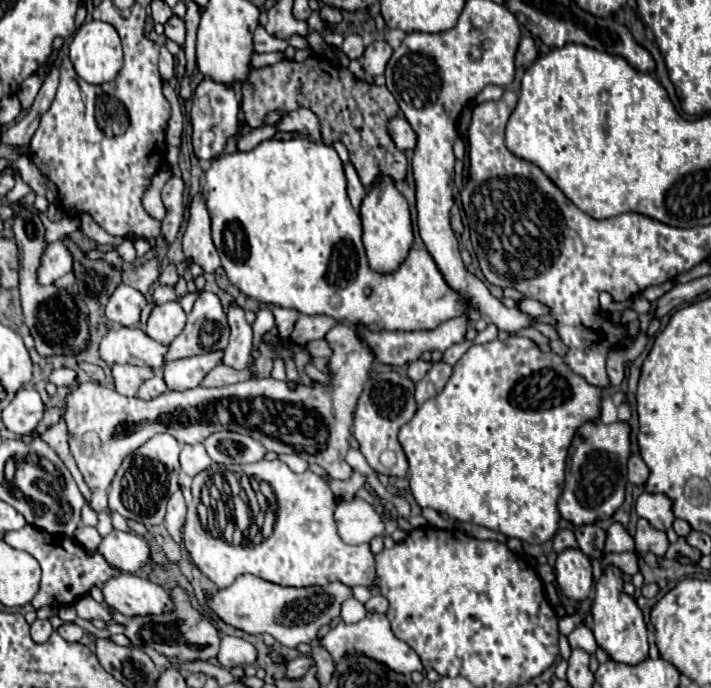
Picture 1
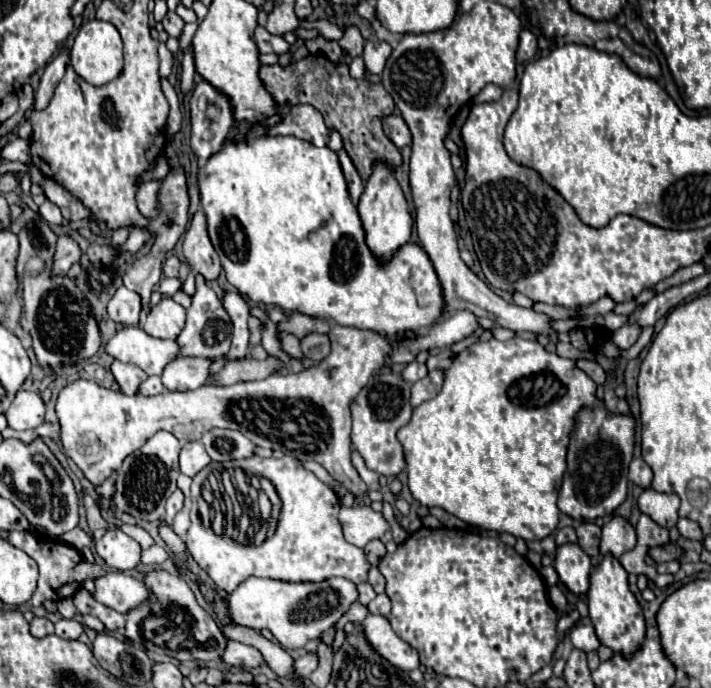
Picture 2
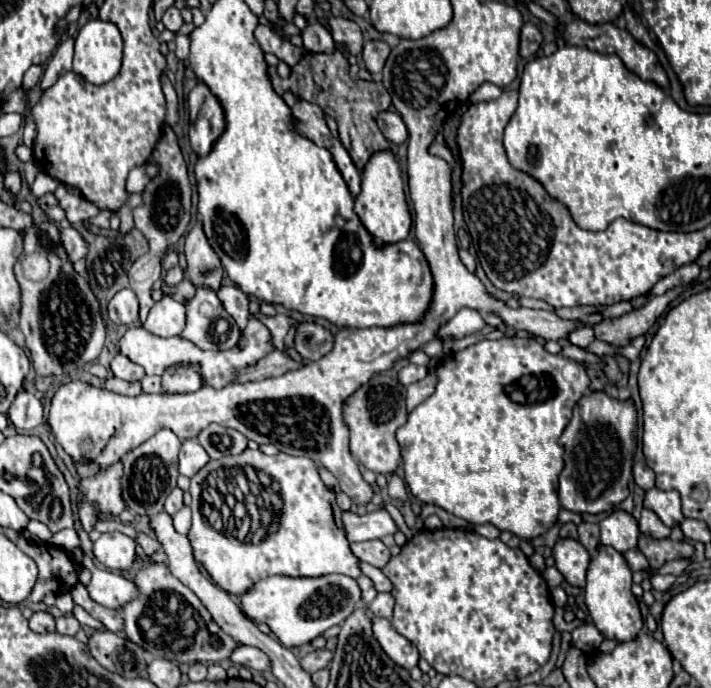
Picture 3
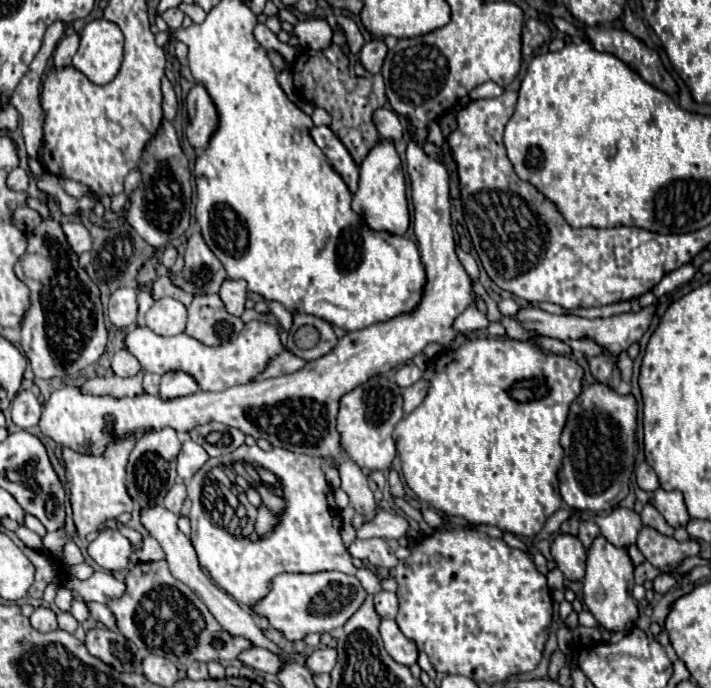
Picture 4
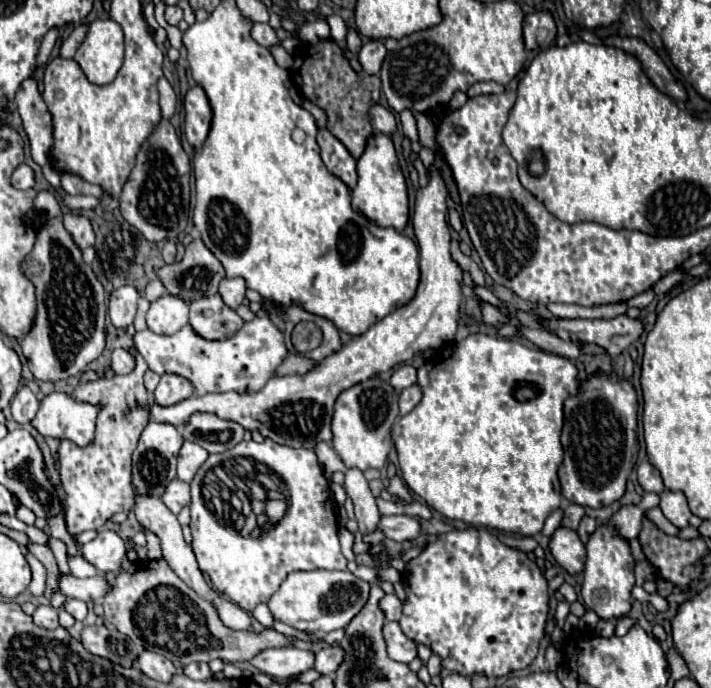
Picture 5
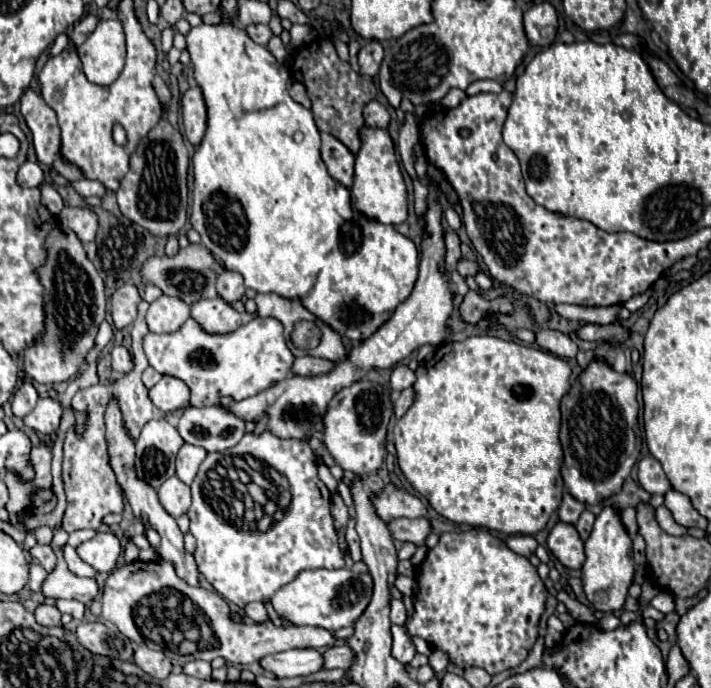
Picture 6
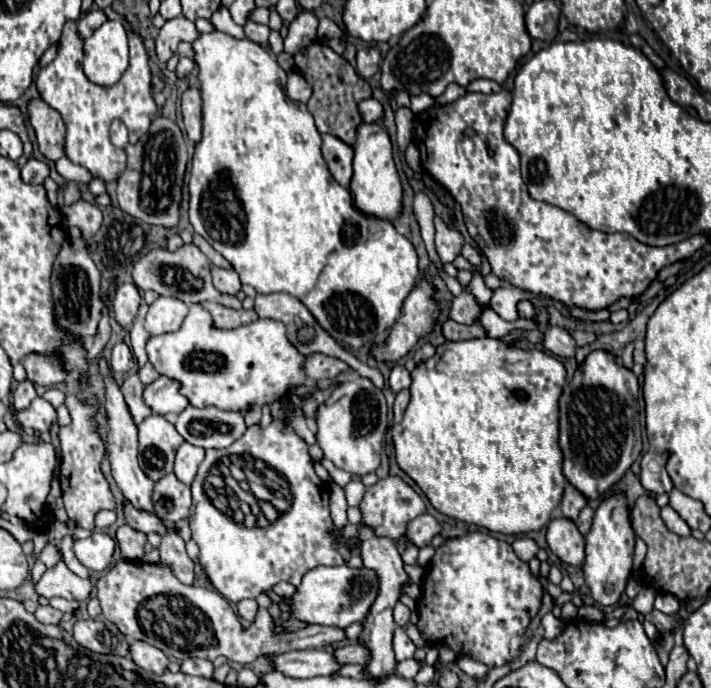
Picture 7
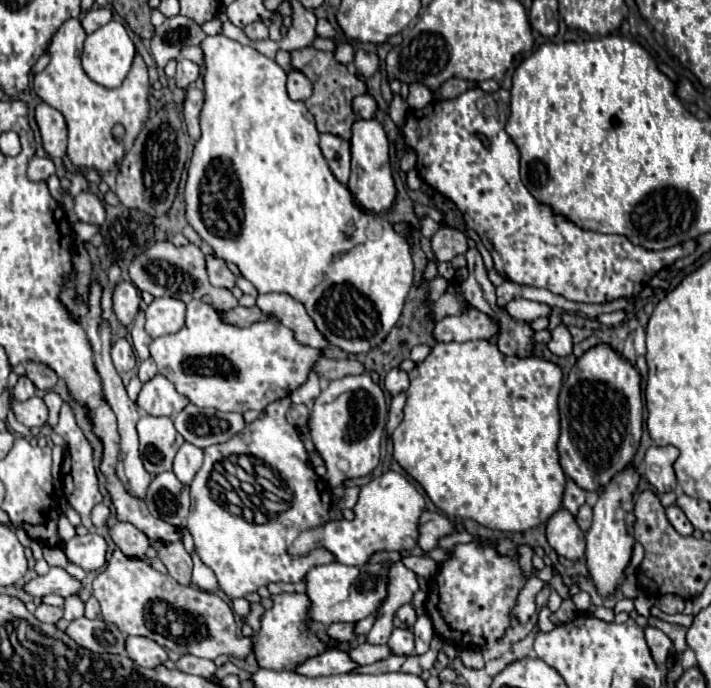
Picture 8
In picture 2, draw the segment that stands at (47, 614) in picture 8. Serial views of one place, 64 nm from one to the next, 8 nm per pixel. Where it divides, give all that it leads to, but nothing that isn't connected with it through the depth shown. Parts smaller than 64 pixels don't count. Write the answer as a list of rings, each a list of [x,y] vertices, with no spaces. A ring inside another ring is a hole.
[[[34,616],[34,620],[30,622],[30,632],[32,632],[32,636],[36,636],[36,638],[44,638],[44,636],[48,636],[48,634],[54,634],[54,624],[52,624],[48,618]]]

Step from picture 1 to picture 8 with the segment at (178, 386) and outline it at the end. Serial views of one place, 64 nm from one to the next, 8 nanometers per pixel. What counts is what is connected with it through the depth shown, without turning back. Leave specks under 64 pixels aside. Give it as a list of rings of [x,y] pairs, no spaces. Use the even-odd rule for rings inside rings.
[[[156,374],[152,380],[142,384],[136,404],[150,416],[174,416],[186,408],[188,398],[180,396],[174,384],[162,374]]]

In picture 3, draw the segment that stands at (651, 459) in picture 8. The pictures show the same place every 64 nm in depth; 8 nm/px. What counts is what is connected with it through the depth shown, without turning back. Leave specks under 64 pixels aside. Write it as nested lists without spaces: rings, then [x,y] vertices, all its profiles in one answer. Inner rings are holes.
[[[636,462],[634,468],[632,468],[632,472],[634,472],[636,484],[638,484],[642,490],[654,488],[654,472],[652,472],[652,468],[648,468],[646,462]]]

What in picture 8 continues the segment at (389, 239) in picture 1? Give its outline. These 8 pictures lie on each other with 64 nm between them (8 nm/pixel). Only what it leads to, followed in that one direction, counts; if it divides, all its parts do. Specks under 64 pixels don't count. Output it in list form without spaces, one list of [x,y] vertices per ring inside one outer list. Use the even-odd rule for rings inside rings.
[[[358,118],[356,124],[352,124],[350,150],[352,150],[352,174],[348,182],[350,192],[354,194],[354,198],[364,210],[370,210],[374,214],[388,210],[394,204],[396,186],[392,180],[392,168],[390,168],[390,142],[384,134],[382,124],[376,118],[372,120]]]

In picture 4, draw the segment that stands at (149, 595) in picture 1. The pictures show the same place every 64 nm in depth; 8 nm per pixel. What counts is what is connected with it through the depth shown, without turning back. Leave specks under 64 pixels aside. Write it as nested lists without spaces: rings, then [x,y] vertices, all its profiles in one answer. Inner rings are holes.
[[[96,570],[92,578],[78,580],[78,578],[66,578],[62,582],[68,590],[72,590],[74,596],[82,598],[84,602],[102,602],[106,604],[112,598],[118,598],[124,594],[124,582],[116,580],[106,570]]]

